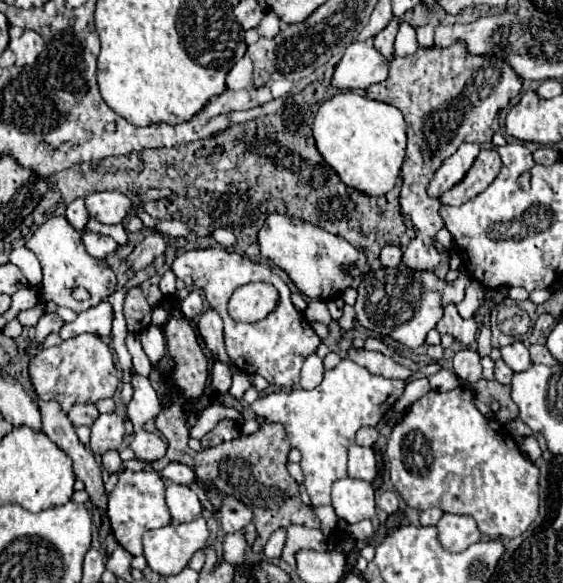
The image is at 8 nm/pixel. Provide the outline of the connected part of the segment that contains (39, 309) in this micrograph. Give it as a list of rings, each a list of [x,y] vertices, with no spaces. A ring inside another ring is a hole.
[[[39,304],[34,308],[20,312],[17,319],[22,324],[23,327],[35,326],[40,319],[40,317],[45,313],[43,307]]]

